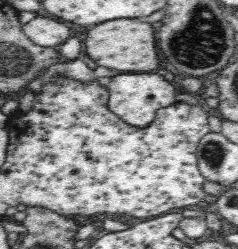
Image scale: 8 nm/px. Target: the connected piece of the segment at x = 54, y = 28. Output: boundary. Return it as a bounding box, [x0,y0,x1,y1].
[22,16,71,48]

